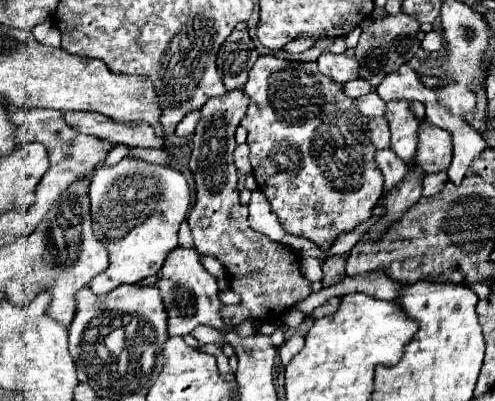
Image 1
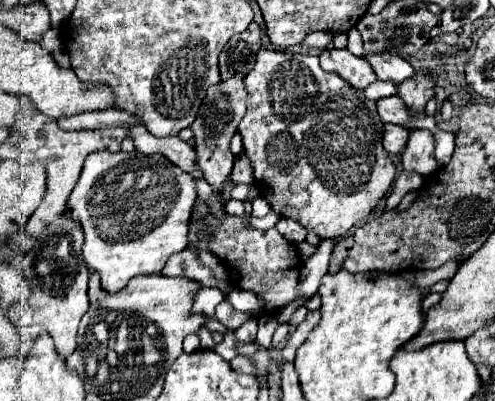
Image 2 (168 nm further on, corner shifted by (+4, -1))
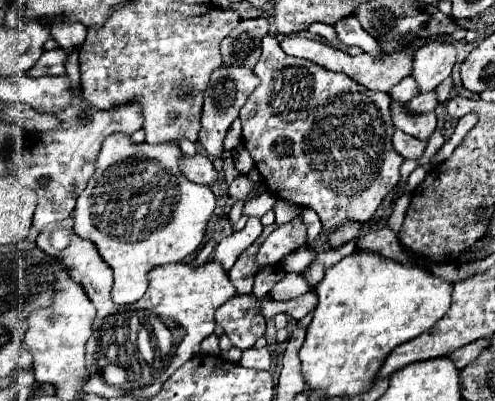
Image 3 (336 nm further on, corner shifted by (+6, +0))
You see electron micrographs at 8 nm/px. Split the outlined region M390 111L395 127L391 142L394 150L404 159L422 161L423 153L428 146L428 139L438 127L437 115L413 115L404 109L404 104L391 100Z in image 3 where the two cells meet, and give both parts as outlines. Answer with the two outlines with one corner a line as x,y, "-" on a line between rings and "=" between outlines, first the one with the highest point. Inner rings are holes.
391,100
390,111
395,130
403,131
407,135
417,139
428,140
438,127
437,115
430,114
413,115
404,109
404,104
=
394,130
391,142
394,150
404,159
416,159
418,161
422,161
423,153
428,146
428,140
417,139
400,130

